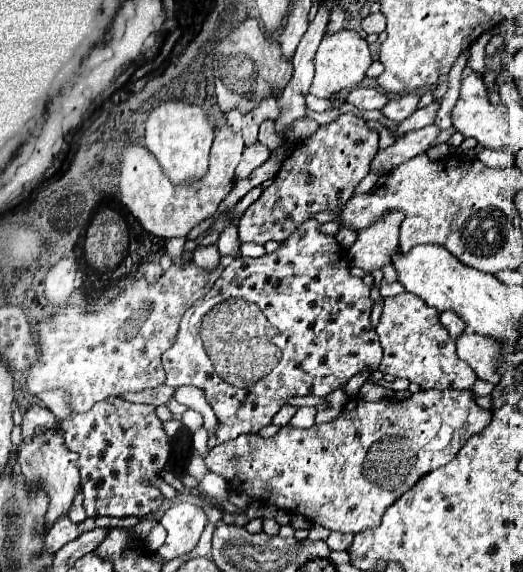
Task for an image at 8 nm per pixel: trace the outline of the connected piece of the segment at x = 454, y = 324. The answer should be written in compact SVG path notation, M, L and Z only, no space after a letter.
M445 310L441 314L441 324L447 328L447 332L451 334L451 338L455 340L461 332L465 332L465 322L453 312L453 310Z

